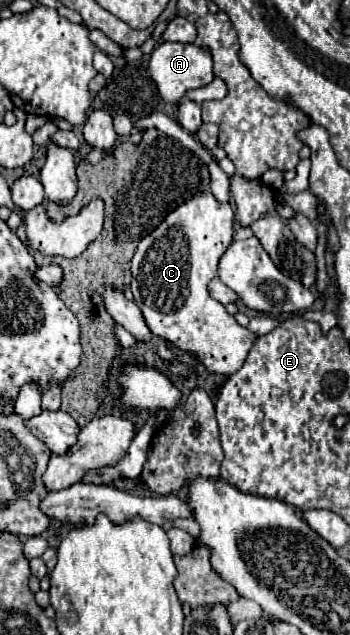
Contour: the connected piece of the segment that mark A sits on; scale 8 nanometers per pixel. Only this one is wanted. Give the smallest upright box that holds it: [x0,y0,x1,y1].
[150,42,212,104]

